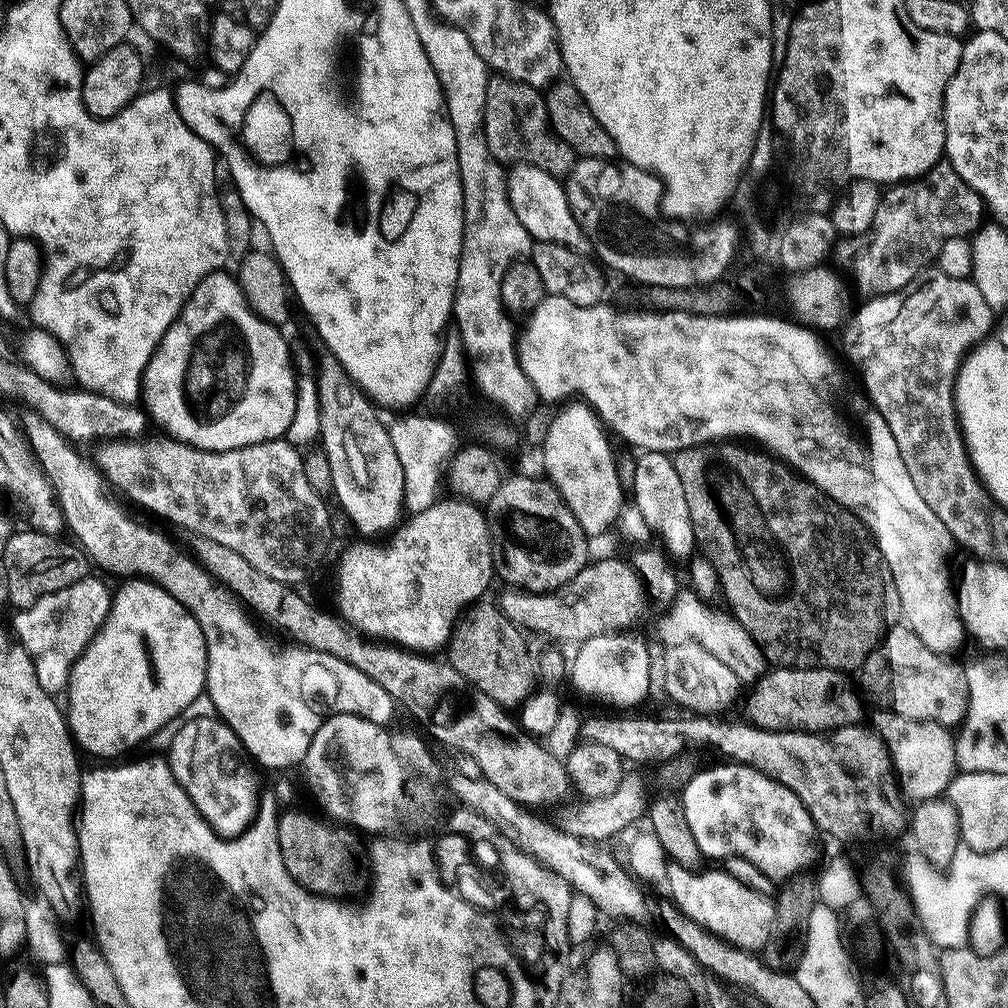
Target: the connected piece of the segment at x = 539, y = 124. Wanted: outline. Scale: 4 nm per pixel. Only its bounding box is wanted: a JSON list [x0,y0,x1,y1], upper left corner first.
[484,75,578,178]

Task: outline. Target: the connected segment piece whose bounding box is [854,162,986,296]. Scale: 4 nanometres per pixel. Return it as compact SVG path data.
M947 162L935 164L925 176L914 180L905 180L891 185L881 195L878 214L874 214L872 233L876 240L866 240L864 249L855 253L860 259L860 272L854 276L855 283L872 296L884 296L887 292L902 290L910 281L935 261L938 250L946 238L955 236L971 237L986 220L984 200L952 169Z

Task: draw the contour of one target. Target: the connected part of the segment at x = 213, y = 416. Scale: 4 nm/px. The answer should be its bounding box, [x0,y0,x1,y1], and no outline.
[142,270,298,452]

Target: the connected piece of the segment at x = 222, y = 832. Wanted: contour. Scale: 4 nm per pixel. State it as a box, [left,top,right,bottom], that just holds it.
[166,714,258,838]

